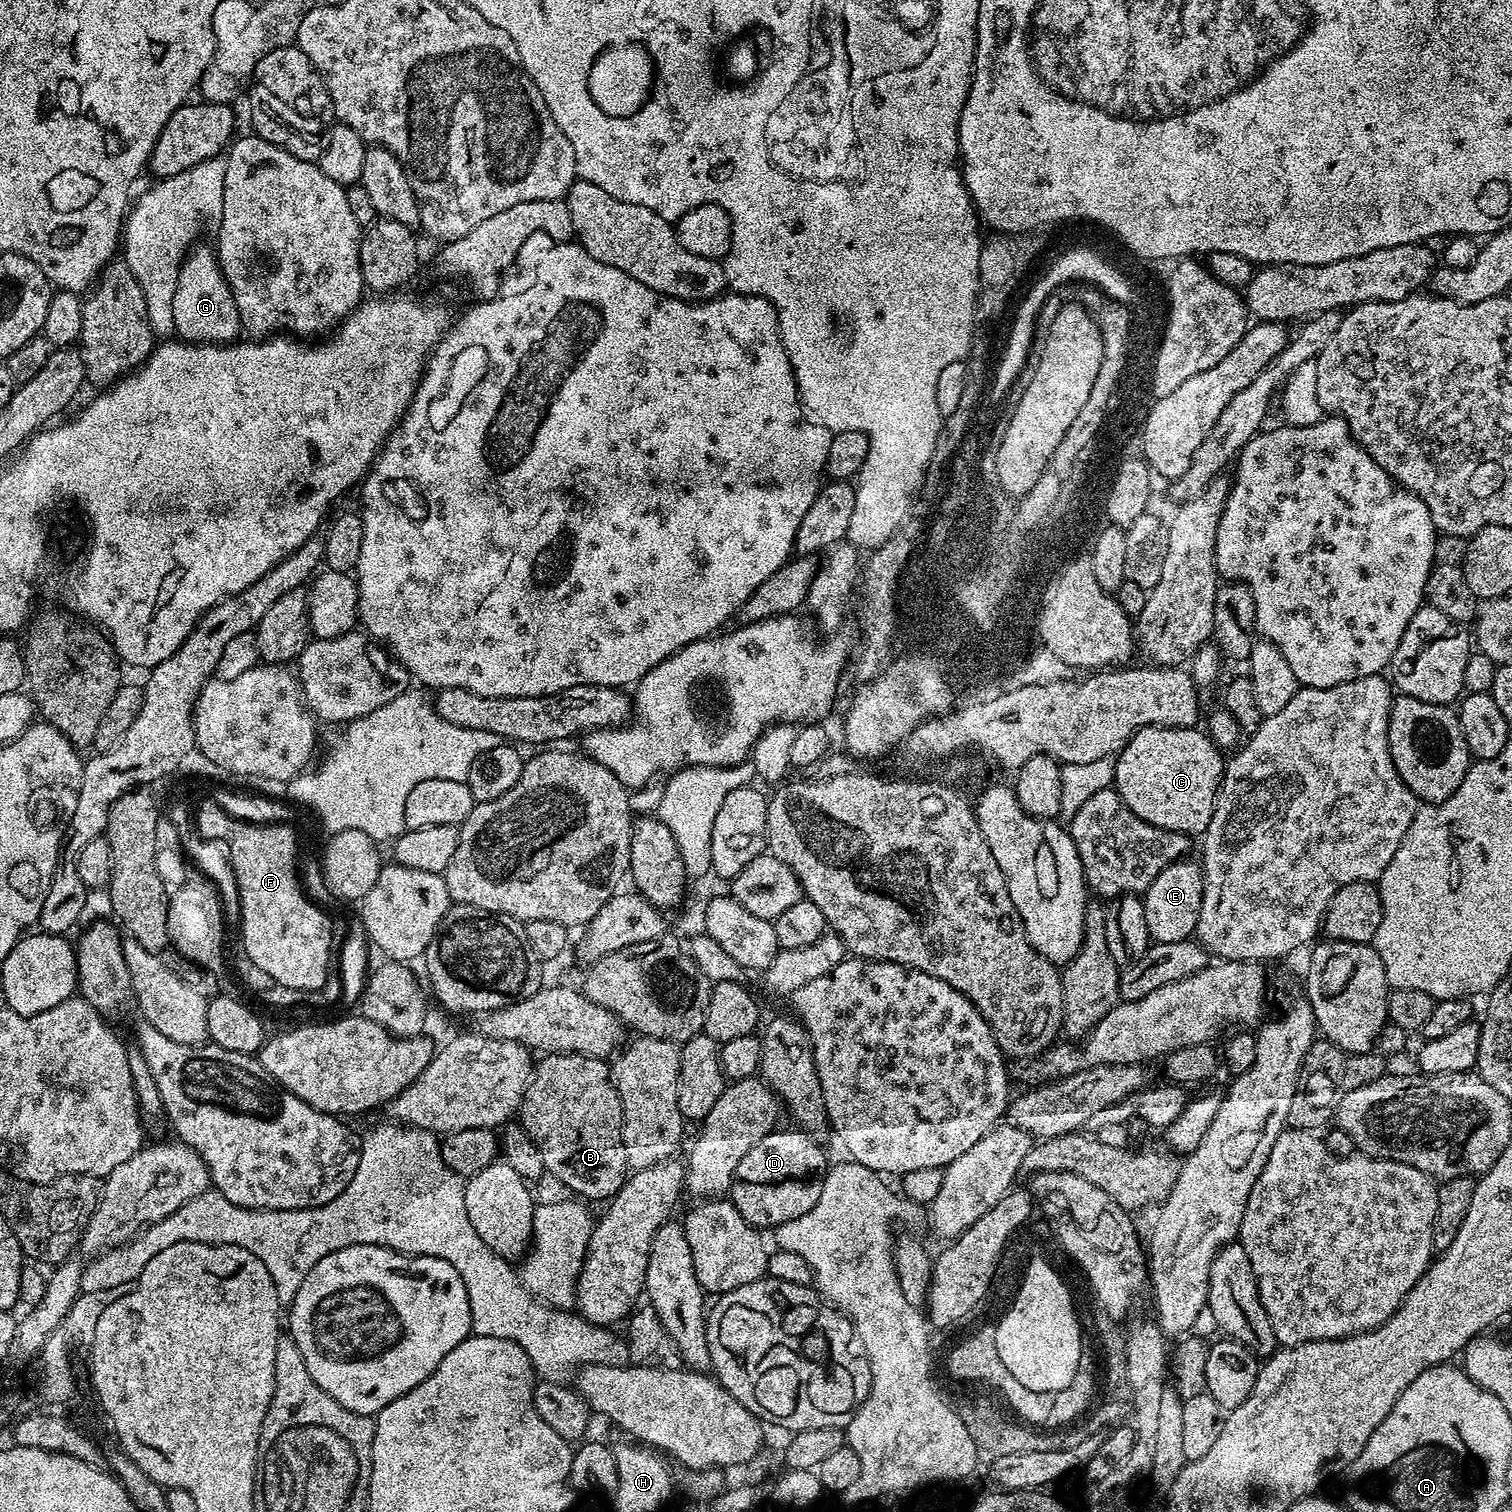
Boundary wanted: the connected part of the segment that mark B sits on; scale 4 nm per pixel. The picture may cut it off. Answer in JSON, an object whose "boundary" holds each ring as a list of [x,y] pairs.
{"boundary":[[[554,1052],[543,1059],[541,1064],[539,1061],[535,1065],[534,1075],[528,1082],[528,1089],[524,1091],[518,1109],[519,1123],[524,1125],[526,1134],[530,1134],[534,1140],[534,1146],[538,1146],[547,1175],[552,1175],[558,1183],[565,1184],[572,1191],[569,1193],[585,1201],[607,1201],[615,1196],[630,1172],[622,1138],[622,1102],[609,1065],[598,1058],[579,1056],[577,1052]]]}

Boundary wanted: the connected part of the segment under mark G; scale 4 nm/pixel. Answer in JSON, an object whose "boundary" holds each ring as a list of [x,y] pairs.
{"boundary":[[[196,246],[184,258],[184,265],[180,268],[178,290],[174,290],[174,326],[175,335],[185,342],[232,342],[242,332],[238,306],[234,302],[234,294],[226,282],[220,269],[220,263],[215,251],[211,247]]]}

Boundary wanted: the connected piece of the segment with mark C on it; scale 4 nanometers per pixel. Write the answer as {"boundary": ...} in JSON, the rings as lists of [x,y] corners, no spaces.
{"boundary":[[[1199,727],[1142,728],[1115,757],[1114,787],[1138,818],[1167,832],[1185,832],[1196,838],[1210,826],[1214,814],[1226,763],[1220,755],[1221,749]]]}

